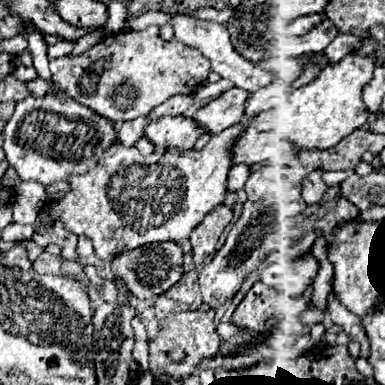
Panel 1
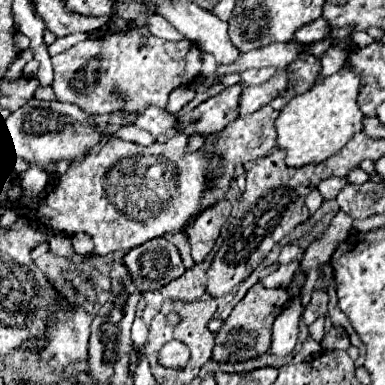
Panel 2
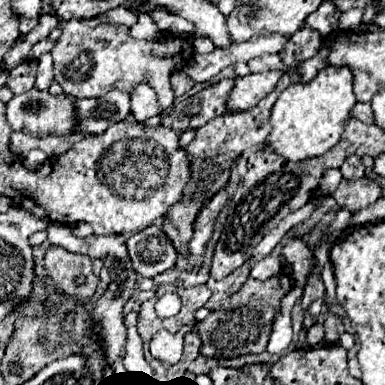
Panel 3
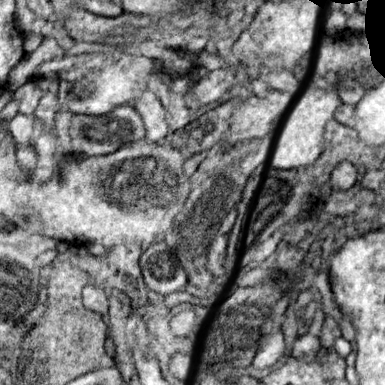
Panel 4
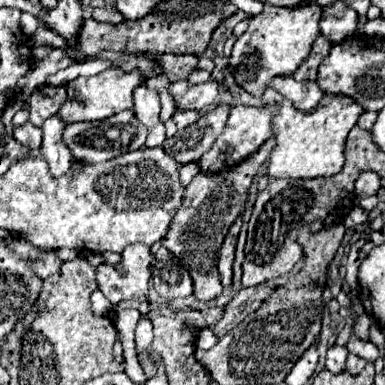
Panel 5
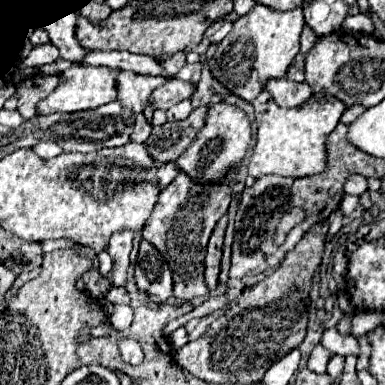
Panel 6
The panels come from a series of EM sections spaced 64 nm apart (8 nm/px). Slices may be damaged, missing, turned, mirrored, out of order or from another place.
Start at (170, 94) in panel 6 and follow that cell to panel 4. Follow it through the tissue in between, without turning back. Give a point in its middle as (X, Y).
(210, 90)

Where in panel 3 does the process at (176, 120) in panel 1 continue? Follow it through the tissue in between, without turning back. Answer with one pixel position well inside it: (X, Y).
(144, 102)

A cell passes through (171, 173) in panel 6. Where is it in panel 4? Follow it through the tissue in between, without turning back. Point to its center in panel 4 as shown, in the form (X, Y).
(191, 164)

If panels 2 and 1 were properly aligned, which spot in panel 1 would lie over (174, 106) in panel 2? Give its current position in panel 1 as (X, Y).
(174, 112)

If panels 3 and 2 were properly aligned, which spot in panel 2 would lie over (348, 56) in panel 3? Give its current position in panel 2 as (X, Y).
(348, 66)

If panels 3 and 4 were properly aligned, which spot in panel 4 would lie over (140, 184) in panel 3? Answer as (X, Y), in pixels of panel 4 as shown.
(151, 201)

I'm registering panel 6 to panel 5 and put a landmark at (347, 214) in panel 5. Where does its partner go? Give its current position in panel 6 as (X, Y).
(332, 211)

